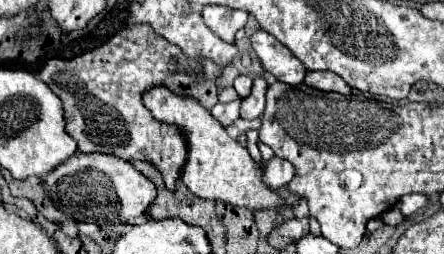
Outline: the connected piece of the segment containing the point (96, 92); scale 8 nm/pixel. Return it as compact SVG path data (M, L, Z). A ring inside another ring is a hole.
M128 26L122 28L118 34L114 34L110 40L106 40L104 44L100 44L98 48L82 56L76 56L72 60L60 58L46 60L38 72L38 78L46 82L56 92L58 98L62 98L66 112L66 130L76 140L80 152L104 152L126 160L150 160L162 172L166 186L174 190L174 184L180 178L180 168L186 162L186 146L182 142L182 134L176 132L174 126L158 122L142 104L144 90L164 82L170 70L178 70L176 64L170 64L172 54L176 54L176 48L168 46L168 42L156 42L148 26Z

